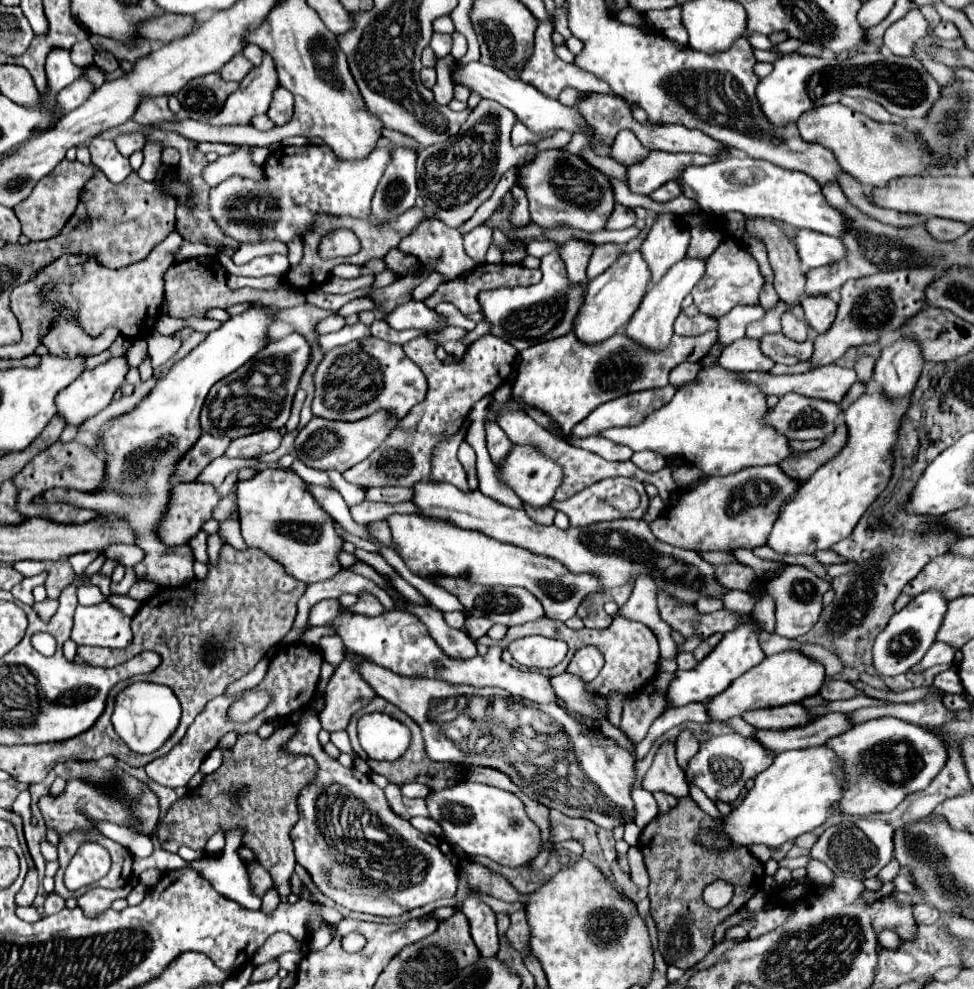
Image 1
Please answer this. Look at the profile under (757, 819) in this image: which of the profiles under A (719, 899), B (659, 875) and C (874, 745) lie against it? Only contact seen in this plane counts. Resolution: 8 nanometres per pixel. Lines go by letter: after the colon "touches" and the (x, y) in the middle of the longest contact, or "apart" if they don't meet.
A: apart
B: touches (705, 850)
C: touches (841, 774)

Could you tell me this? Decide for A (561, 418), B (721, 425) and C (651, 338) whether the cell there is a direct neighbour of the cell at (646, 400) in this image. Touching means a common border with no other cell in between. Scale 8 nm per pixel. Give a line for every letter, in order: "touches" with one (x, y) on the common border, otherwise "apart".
A: touches (613, 399)
B: touches (644, 418)
C: apart

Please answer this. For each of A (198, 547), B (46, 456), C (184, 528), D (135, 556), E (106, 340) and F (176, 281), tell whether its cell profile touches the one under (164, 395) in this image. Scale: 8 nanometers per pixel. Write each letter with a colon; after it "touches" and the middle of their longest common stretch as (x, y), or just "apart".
A: touches (192, 551)
B: touches (74, 489)
C: touches (164, 518)
D: touches (142, 551)
E: apart
F: touches (264, 306)

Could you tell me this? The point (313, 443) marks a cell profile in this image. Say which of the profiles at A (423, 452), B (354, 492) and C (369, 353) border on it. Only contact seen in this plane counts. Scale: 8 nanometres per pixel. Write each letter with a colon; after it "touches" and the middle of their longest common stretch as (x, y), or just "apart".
A: touches (374, 450)
B: touches (334, 470)
C: touches (359, 419)

